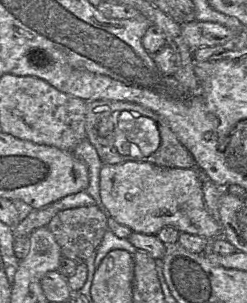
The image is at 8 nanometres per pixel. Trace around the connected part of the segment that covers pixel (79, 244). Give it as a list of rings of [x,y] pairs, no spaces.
[[[94,204],[59,211],[47,224],[47,228],[59,244],[62,256],[80,263],[85,262],[100,245],[108,229],[107,222],[108,215]]]

